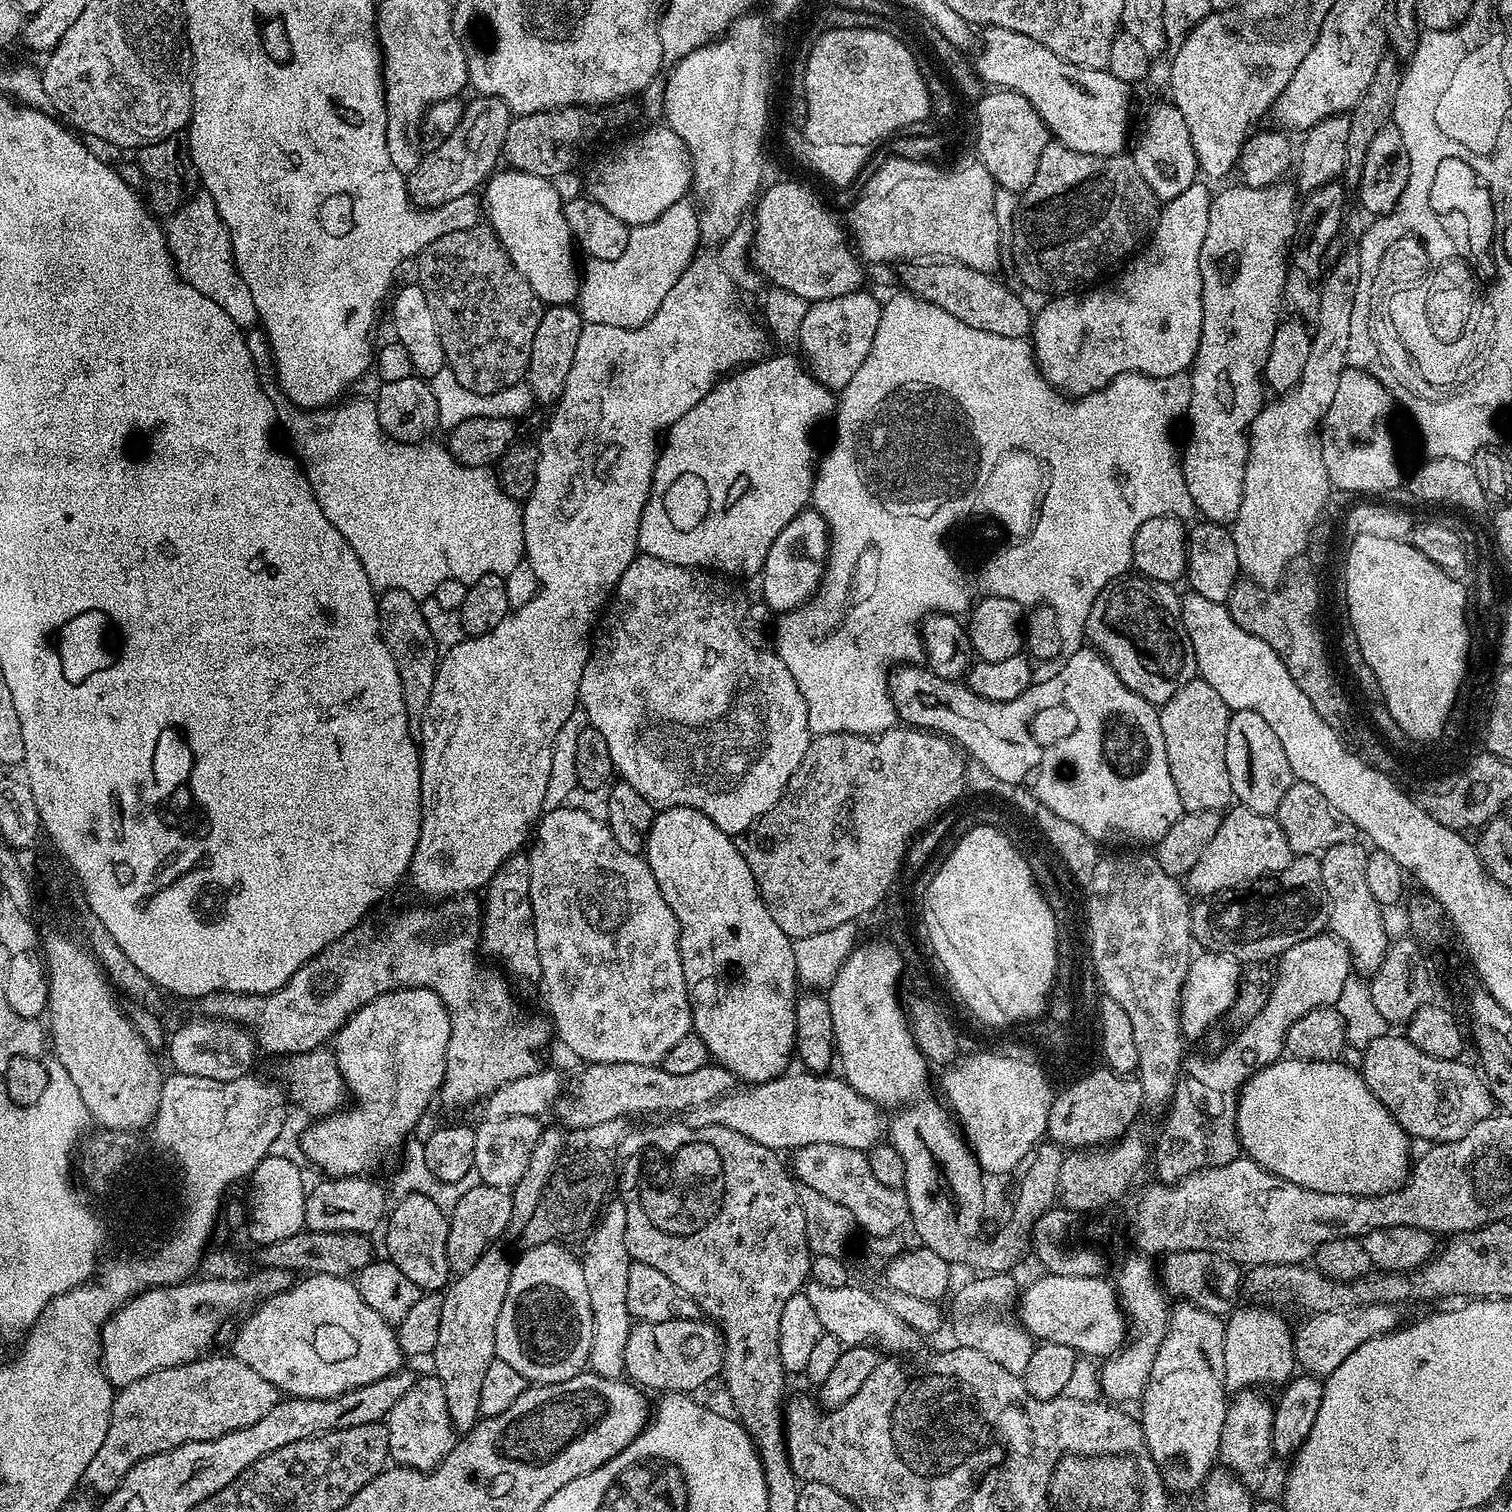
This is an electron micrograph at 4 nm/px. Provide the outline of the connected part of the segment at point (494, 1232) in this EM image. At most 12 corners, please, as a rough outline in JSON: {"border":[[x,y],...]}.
{"border":[[477,1183],[450,1208],[446,1258],[464,1273],[507,1230],[511,1198]]}

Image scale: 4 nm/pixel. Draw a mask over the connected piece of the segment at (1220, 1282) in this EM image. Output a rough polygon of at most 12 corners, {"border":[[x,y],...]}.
{"border":[[1206,1250],[1159,1261],[1169,1297],[1224,1318],[1242,1268]]}

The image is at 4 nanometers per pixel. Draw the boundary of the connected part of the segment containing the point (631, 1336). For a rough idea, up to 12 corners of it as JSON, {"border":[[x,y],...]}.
{"border":[[700,1318],[636,1322],[627,1379],[696,1394],[721,1375],[723,1339]]}

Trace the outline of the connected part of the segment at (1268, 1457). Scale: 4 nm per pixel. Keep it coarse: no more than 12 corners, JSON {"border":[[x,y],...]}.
{"border":[[1235,1393],[1222,1426],[1223,1467],[1249,1490],[1264,1480],[1272,1409]]}

